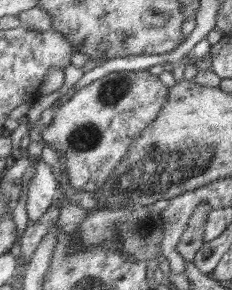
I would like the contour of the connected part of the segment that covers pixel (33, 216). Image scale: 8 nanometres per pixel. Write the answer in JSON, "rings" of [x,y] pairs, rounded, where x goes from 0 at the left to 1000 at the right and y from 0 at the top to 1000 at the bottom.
{"rings":[[[168,555],[151,600],[116,634],[116,686],[108,717],[125,762],[159,762],[185,734],[203,731],[228,703],[228,690],[254,672],[246,614],[228,597],[228,569],[194,555]]]}

